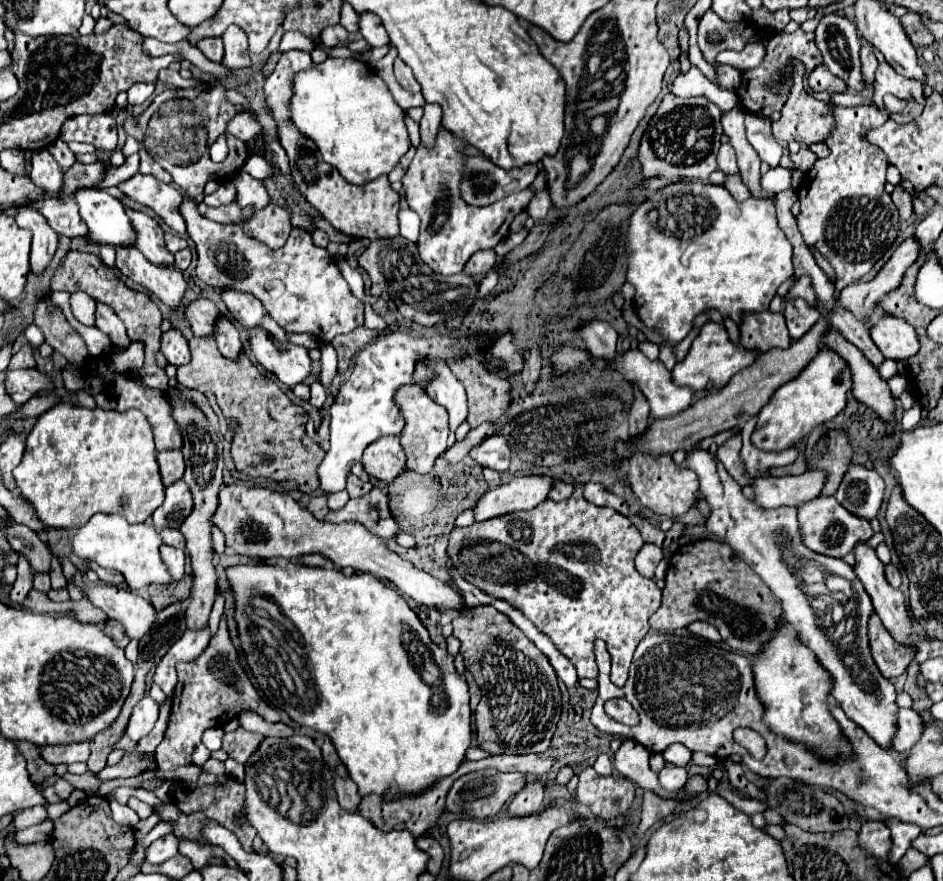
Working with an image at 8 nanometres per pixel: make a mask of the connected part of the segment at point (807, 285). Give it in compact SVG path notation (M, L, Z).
M800 276L798 280L796 280L796 284L788 290L788 294L784 296L784 302L792 302L792 300L796 300L796 298L802 298L802 300L806 300L810 306L818 306L818 296L816 296L816 292L814 292L814 288L812 288L812 280L810 278L806 278L806 276Z

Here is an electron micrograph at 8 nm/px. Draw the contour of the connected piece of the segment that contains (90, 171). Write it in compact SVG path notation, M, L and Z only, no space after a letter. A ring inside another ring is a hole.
M98 160L94 164L76 162L76 166L72 166L64 176L62 194L68 196L80 186L96 186L104 180L104 176L106 176L106 168L104 168L102 160Z

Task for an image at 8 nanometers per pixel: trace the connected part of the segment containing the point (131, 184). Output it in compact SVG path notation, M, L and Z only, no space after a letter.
M140 172L130 180L122 182L118 188L132 200L152 208L174 232L186 234L186 222L180 214L182 194L178 188L174 188L172 184L164 184L154 176L144 176Z

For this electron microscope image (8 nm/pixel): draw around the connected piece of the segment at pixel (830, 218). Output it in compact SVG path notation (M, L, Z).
M836 106L834 116L836 130L826 140L832 156L816 160L812 170L804 174L798 186L800 214L796 222L804 242L816 248L834 268L834 298L838 298L842 288L862 280L892 246L898 236L898 210L890 194L884 192L888 156L878 146L866 142L866 134L880 128L888 120L888 114L876 106Z

